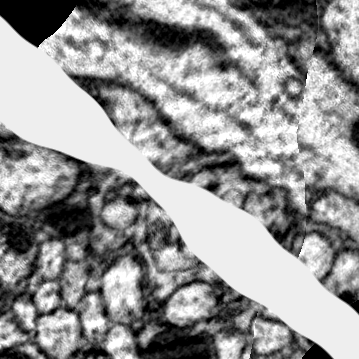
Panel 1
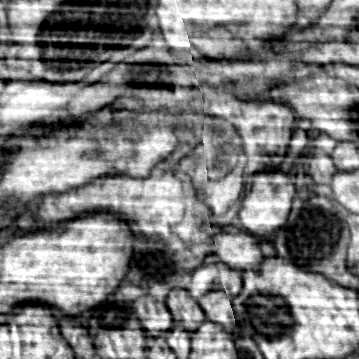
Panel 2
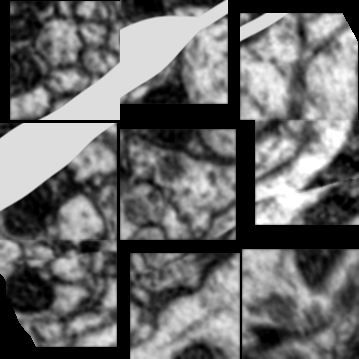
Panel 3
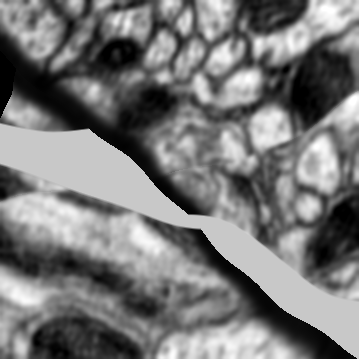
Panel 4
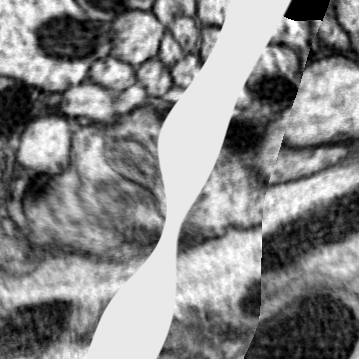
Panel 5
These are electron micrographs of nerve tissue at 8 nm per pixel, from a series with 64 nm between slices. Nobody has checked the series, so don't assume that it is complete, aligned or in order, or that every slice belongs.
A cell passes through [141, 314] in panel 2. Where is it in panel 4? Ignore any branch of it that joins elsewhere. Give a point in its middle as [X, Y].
[164, 44]

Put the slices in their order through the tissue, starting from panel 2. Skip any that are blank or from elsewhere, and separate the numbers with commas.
2, 4, 5, 3, 1

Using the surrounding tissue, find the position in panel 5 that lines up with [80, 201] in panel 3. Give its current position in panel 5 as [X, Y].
[57, 127]

